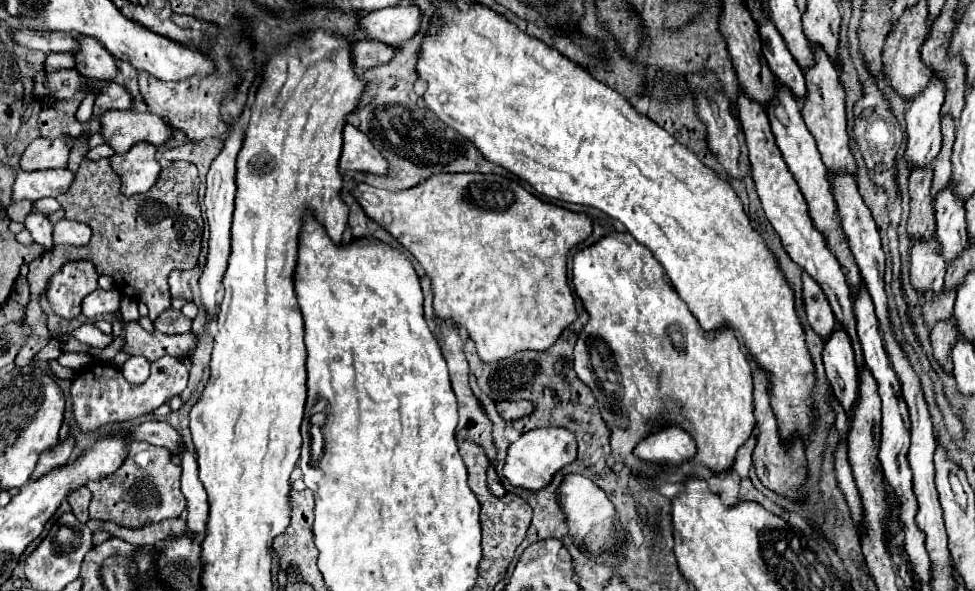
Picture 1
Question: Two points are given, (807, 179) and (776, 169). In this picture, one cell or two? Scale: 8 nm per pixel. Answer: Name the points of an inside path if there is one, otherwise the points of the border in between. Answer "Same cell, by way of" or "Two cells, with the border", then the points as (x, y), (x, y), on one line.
Two cells, with the border (767, 116), (776, 145), (780, 148), (788, 169), (794, 175), (794, 179), (798, 183), (798, 187), (807, 203), (808, 213), (820, 233)

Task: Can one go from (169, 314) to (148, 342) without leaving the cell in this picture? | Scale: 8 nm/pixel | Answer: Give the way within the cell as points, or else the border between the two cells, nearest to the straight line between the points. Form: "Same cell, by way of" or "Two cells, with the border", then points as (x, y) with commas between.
Two cells, with the border (155, 330), (160, 331), (160, 333), (165, 333), (166, 335), (179, 335), (191, 332)

